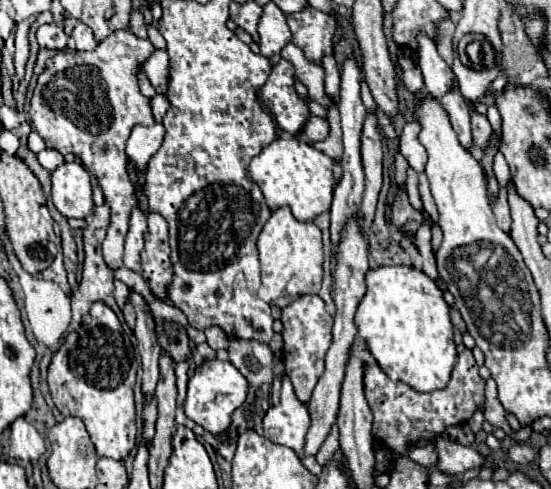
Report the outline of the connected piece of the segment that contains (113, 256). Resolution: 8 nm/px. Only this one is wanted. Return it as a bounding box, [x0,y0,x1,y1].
[28,29,156,271]

